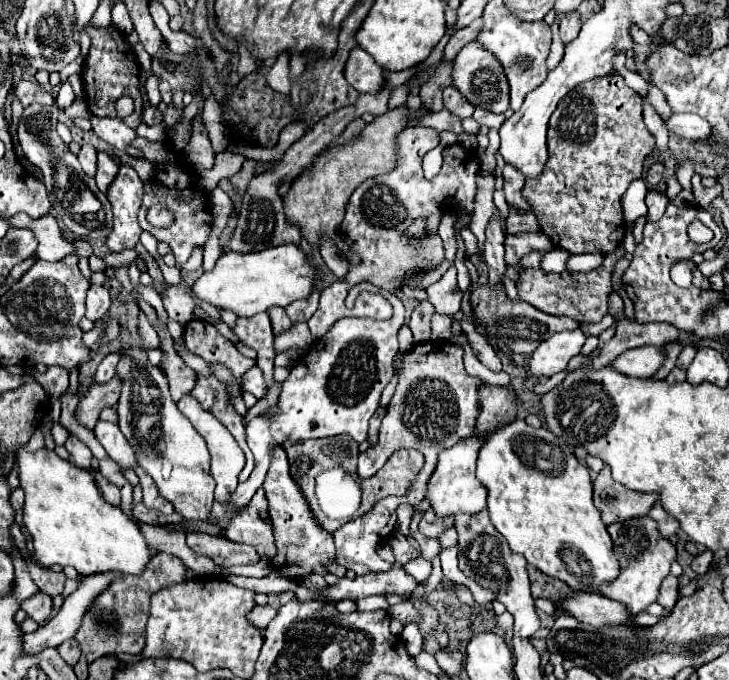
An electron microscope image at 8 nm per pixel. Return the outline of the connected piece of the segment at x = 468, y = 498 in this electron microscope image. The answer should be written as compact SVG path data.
M471 436L457 442L457 446L443 450L439 454L439 464L437 464L437 470L433 472L433 478L429 480L429 494L427 494L437 516L443 518L449 514L459 514L459 512L477 514L487 508L487 488L475 478L475 462L477 462L477 454L483 442L485 438L481 440L481 438Z

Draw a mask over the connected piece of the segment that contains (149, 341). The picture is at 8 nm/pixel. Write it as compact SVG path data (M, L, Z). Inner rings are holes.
M143 312L139 314L139 330L141 330L141 340L145 344L145 352L159 346L159 338L157 338L153 326L149 324L149 320L147 320L147 316Z

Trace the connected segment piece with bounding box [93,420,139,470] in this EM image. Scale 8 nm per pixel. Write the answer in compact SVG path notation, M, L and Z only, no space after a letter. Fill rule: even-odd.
M99 420L95 426L95 436L101 442L101 446L107 450L109 458L113 458L121 468L125 470L135 470L137 464L137 456L135 450L129 446L129 442L123 438L121 430L117 424L111 422L103 422Z

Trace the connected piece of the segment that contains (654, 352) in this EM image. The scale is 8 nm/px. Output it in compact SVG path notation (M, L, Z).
M641 346L627 350L619 358L615 358L611 366L621 374L629 374L635 378L649 378L659 370L663 358L665 352L661 346Z

